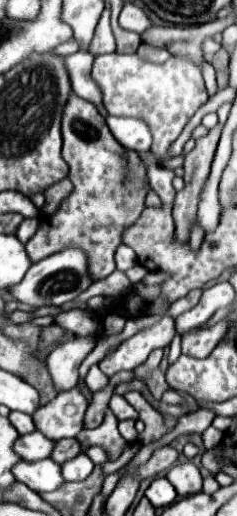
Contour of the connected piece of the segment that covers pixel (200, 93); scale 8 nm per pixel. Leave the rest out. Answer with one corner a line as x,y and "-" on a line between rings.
135,53
97,55
91,75
101,87
103,103
109,115
139,117
151,127
151,151
161,157
161,163
167,161
167,149
181,135
187,121
209,99
201,69
181,57
169,57
163,65
155,65
139,59

